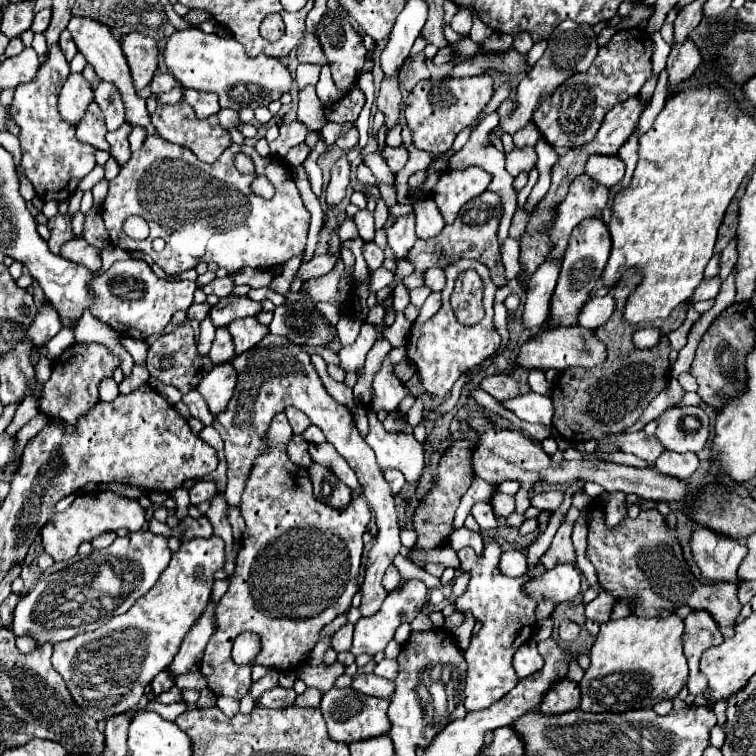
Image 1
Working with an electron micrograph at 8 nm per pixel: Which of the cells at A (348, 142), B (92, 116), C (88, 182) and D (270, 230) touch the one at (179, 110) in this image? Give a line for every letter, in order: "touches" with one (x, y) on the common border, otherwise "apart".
A: apart
B: apart
C: apart
D: touches (191, 150)

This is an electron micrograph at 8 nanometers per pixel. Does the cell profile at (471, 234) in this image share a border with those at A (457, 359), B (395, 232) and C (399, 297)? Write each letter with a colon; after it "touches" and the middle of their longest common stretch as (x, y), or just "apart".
A: touches (478, 261)
B: touches (411, 247)
C: touches (405, 287)

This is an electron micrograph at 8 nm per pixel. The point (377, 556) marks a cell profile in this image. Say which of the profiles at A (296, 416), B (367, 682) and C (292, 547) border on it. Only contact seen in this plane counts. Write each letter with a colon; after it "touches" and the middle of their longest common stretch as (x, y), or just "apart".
A: touches (302, 411)
B: apart
C: touches (257, 455)

